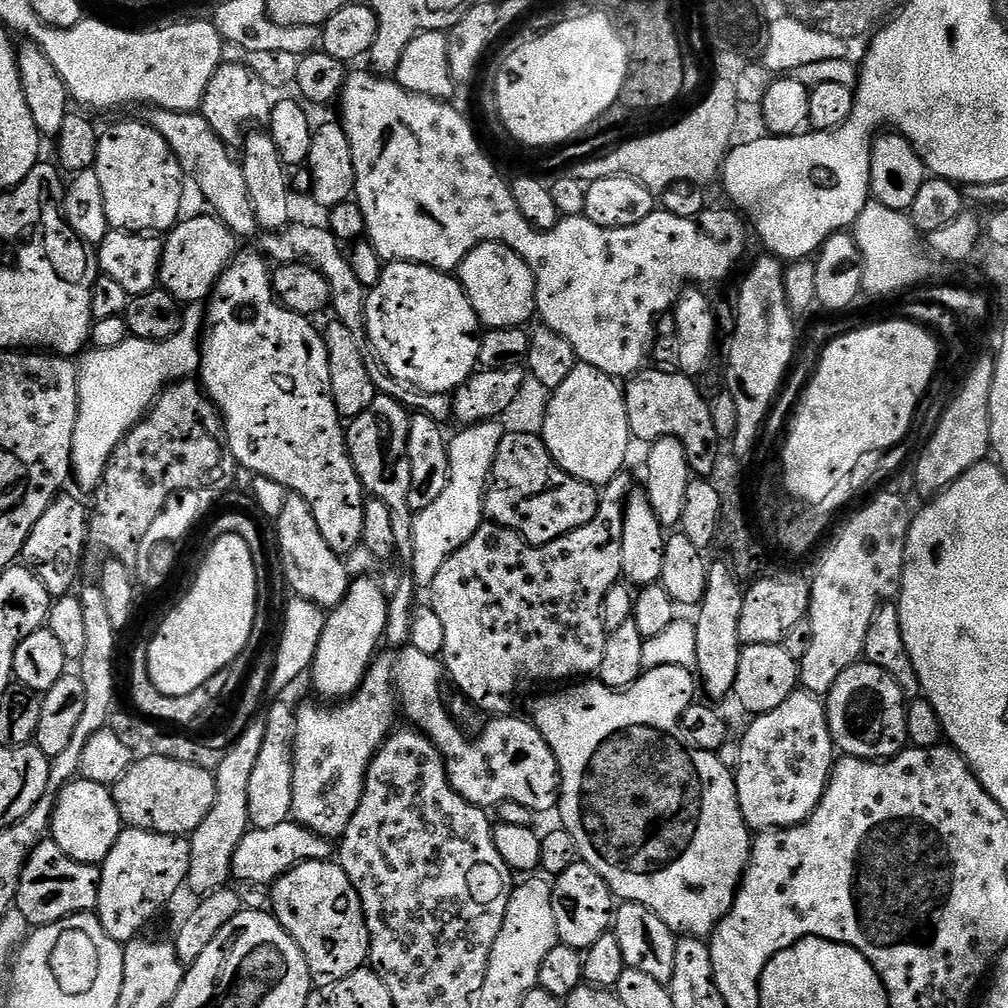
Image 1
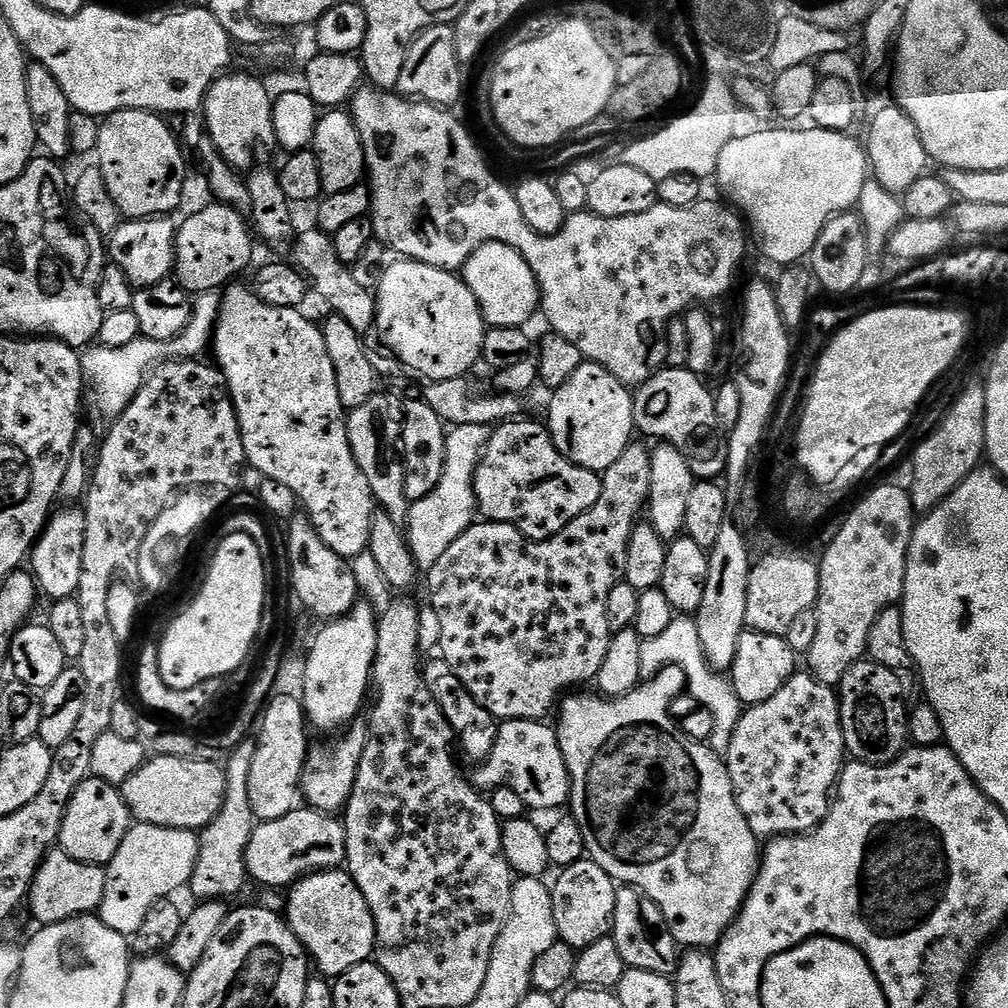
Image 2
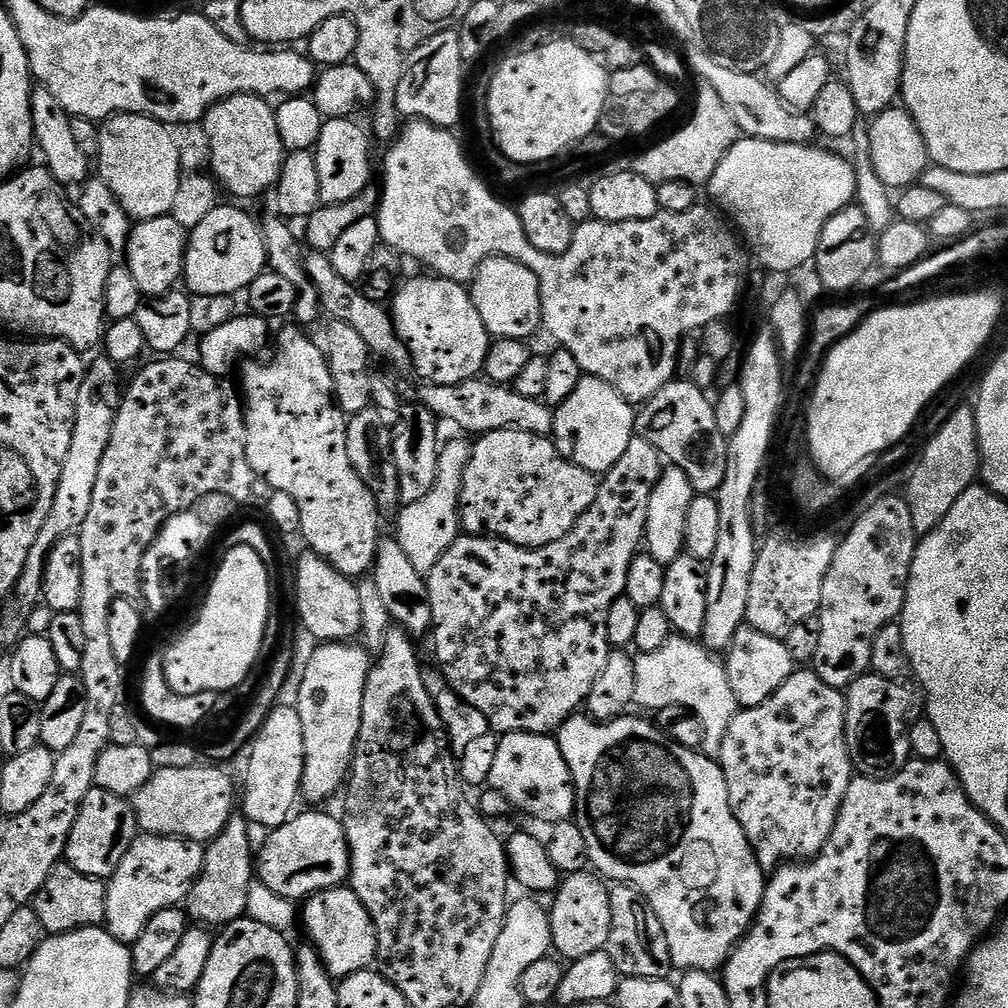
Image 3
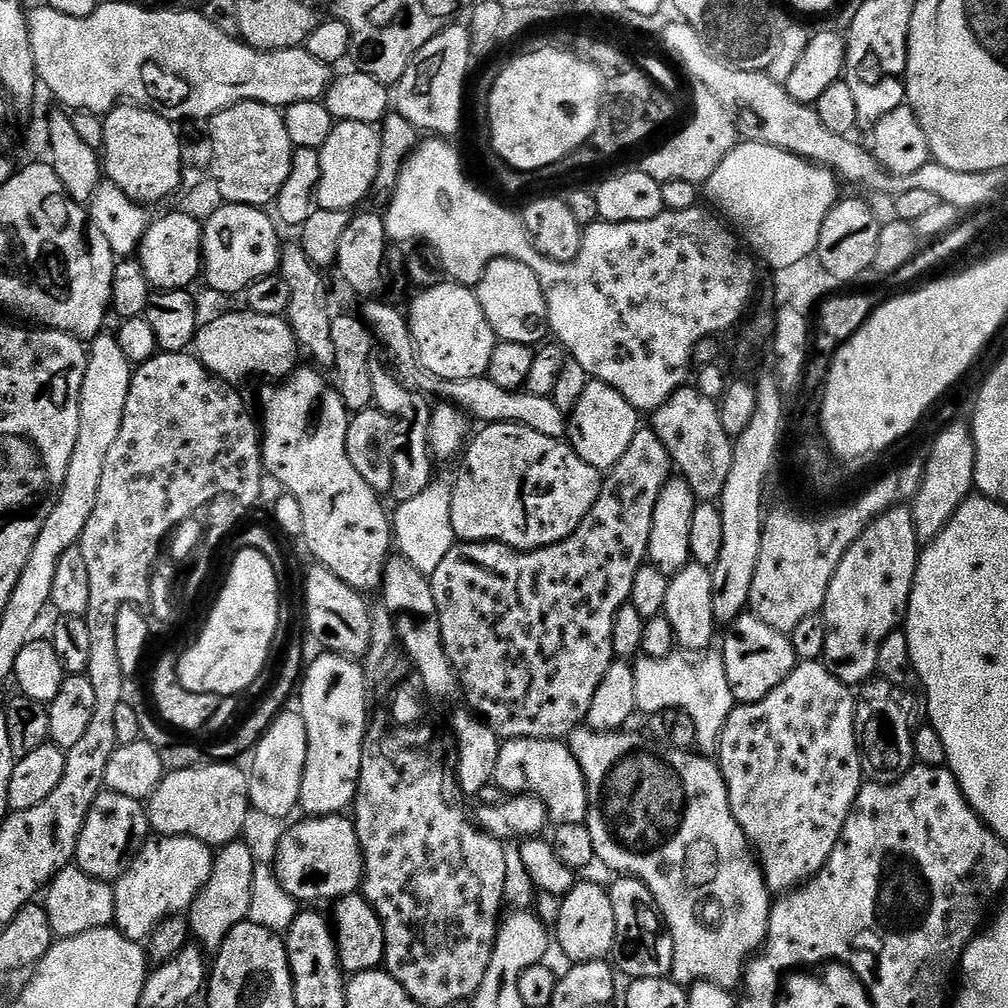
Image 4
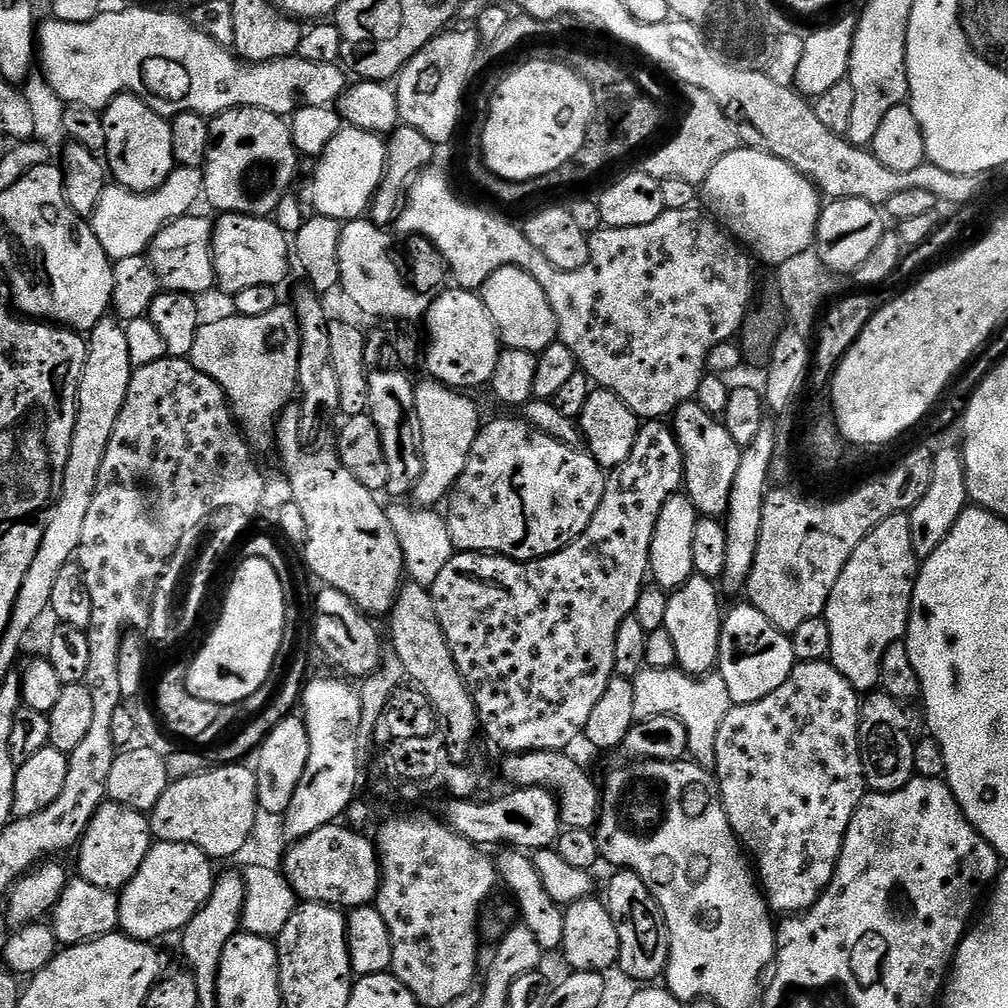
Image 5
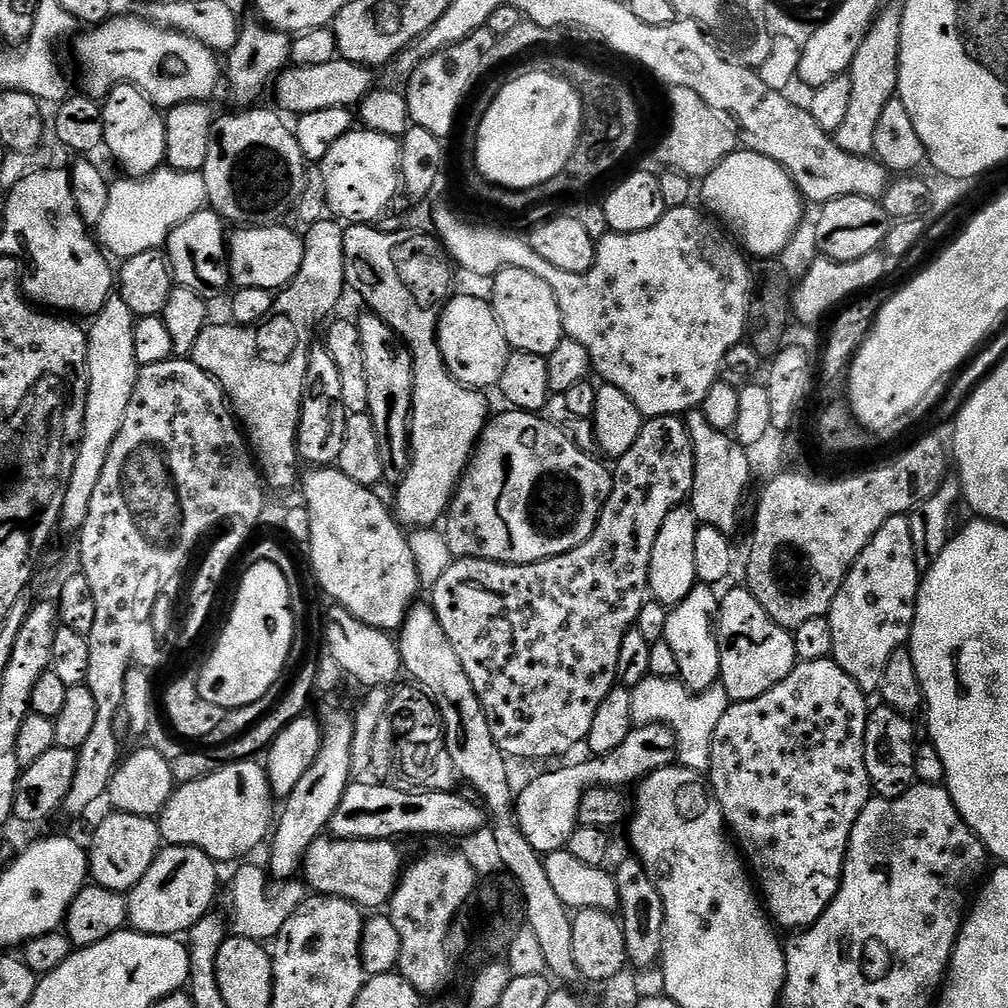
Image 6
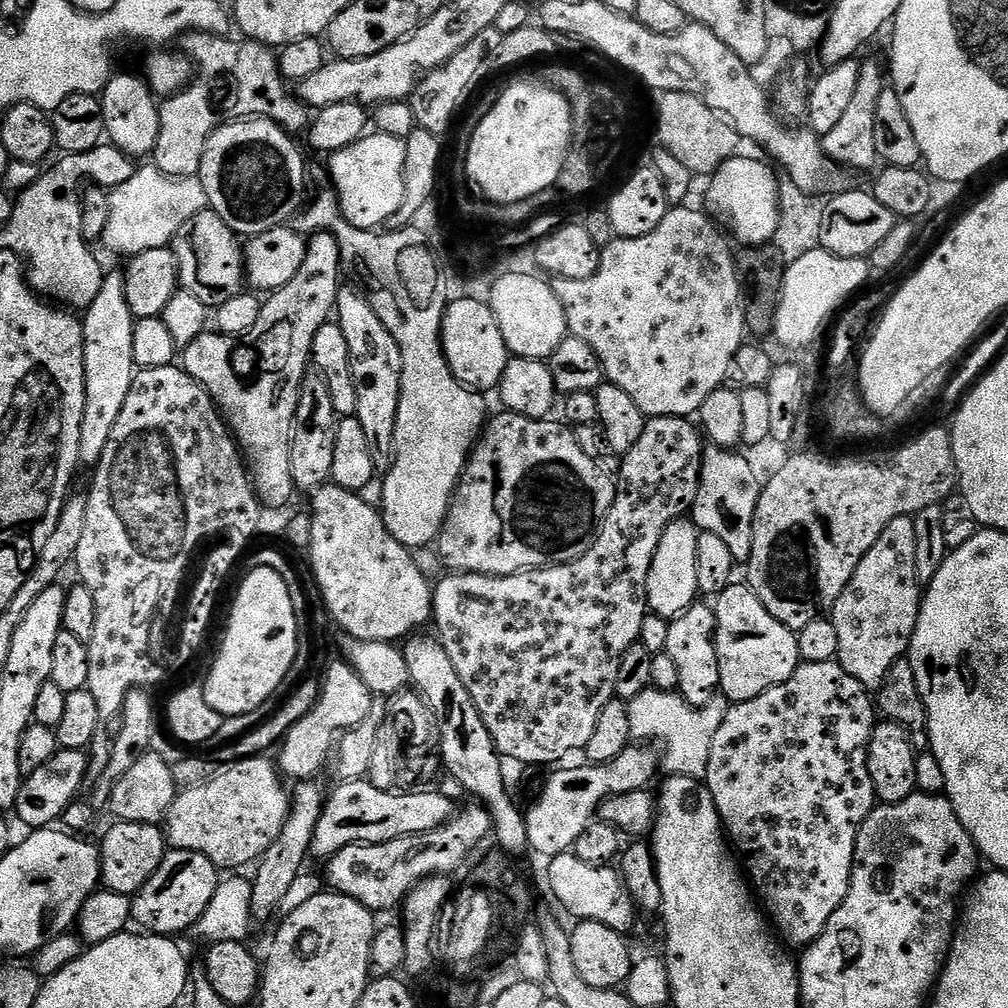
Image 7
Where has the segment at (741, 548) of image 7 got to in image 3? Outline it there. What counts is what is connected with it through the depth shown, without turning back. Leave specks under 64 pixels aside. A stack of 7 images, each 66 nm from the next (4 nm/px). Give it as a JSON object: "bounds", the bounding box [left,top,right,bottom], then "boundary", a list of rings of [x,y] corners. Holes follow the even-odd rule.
{"bounds":[636,378,729,494],"boundary":[[[688,378],[672,380],[654,398],[639,405],[636,413],[636,435],[646,438],[671,467],[681,468],[690,478],[696,494],[714,494],[726,478],[729,437],[718,430],[714,418],[715,403],[708,400],[709,393]]]}

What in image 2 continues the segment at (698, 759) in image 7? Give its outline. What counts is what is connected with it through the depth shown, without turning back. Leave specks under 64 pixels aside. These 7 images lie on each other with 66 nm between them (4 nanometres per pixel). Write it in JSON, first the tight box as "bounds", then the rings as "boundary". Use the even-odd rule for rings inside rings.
{"bounds":[641,614,742,754],"boundary":[[[680,614],[672,619],[670,626],[660,636],[642,643],[641,681],[649,681],[664,668],[677,668],[688,679],[687,695],[693,696],[699,707],[705,708],[712,715],[712,738],[710,747],[717,754],[727,753],[730,738],[738,726],[742,715],[742,705],[731,683],[723,675],[713,672],[706,662],[706,654],[702,654],[702,642],[698,639],[698,626],[695,619]]]}

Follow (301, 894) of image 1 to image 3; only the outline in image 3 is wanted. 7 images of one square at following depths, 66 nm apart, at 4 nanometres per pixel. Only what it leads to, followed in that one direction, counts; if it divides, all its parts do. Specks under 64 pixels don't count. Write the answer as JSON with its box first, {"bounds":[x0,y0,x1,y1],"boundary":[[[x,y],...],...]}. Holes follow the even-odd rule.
{"bounds":[302,886,378,978],"boundary":[[[350,886],[331,888],[308,897],[302,904],[302,928],[316,941],[328,975],[343,978],[355,972],[367,972],[376,964],[378,938],[376,927],[356,891]]]}

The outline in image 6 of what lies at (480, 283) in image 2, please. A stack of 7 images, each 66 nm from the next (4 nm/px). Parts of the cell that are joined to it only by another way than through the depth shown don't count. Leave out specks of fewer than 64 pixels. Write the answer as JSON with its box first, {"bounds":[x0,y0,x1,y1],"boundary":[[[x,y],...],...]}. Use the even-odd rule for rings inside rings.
{"bounds":[490,268,566,358],"boundary":[[[503,268],[496,273],[491,284],[490,303],[502,326],[502,334],[506,338],[509,349],[526,354],[538,354],[545,358],[554,354],[558,342],[566,339],[562,314],[558,310],[554,290],[550,290],[550,286],[546,286],[546,282],[538,278],[538,274],[530,274],[530,270],[517,268]]]}

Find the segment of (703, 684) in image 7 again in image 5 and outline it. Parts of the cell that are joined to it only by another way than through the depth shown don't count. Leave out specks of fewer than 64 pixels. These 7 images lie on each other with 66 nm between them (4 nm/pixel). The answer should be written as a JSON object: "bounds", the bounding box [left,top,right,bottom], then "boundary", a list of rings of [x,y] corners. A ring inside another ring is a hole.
{"bounds":[664,574,721,676],"boundary":[[[693,574],[681,588],[669,595],[664,629],[674,642],[676,663],[681,672],[690,676],[707,676],[717,667],[720,659],[721,593],[717,585],[704,576]]]}

